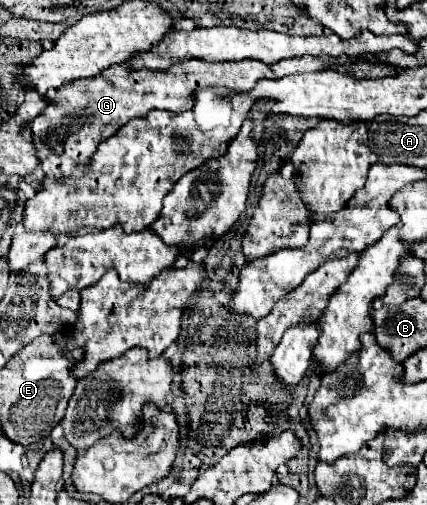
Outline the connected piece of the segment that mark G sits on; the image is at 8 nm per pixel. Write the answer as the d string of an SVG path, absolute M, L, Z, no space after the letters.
M292 57L282 59L274 65L264 65L254 59L244 59L238 63L208 63L200 59L190 59L172 65L170 69L140 69L140 71L128 71L126 63L112 65L110 69L104 69L104 77L108 77L108 85L100 81L100 75L88 77L88 79L76 79L56 89L54 99L48 103L48 109L40 113L40 117L32 119L28 123L28 129L32 129L34 135L34 147L40 163L44 163L44 173L56 177L56 169L64 165L64 159L60 153L64 153L64 145L72 145L72 137L76 137L76 125L84 129L88 125L88 133L96 137L96 145L104 141L104 129L108 129L108 137L112 137L120 127L124 127L134 117L144 117L152 109L164 109L172 113L182 113L192 109L192 93L198 87L228 87L232 91L252 91L256 81L260 79L280 79L294 73L310 73L310 71L322 71L332 69L338 65L344 65L346 57Z

